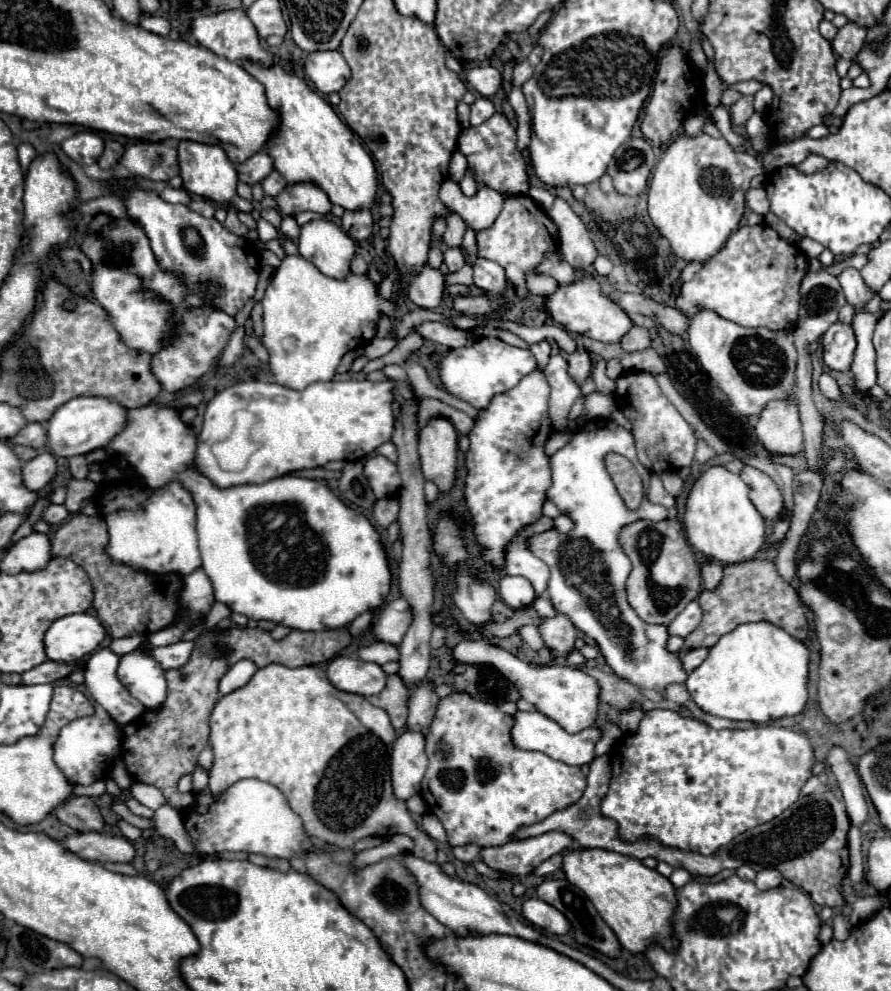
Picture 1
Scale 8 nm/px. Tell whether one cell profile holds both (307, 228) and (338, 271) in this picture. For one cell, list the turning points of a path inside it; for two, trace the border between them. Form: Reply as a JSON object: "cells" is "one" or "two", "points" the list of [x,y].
{"cells":"one","points":[[327,249]]}

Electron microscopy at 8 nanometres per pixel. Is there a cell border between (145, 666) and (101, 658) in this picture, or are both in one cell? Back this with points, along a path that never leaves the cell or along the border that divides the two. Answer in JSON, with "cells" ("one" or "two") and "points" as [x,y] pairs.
{"cells":"two","points":[[121,656],[117,670],[118,679],[130,691],[130,695],[144,705],[145,710]]}

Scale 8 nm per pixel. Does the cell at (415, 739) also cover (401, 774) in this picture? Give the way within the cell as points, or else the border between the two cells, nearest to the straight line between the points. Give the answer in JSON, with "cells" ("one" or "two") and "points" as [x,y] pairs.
{"cells":"one","points":[[398,756]]}

